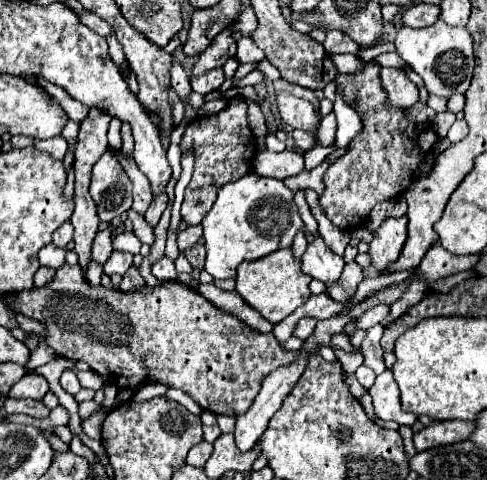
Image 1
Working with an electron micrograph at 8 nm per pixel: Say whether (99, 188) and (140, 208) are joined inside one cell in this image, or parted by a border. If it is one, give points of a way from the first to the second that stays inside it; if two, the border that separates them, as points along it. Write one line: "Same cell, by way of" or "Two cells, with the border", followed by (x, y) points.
Two cells, with the border (113, 150), (113, 154), (120, 160), (124, 171), (128, 174), (128, 179), (131, 179), (133, 185), (132, 209)

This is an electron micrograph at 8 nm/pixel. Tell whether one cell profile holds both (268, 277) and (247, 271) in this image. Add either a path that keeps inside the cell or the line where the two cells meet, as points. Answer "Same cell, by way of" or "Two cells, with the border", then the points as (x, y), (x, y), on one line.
Same cell, by way of (258, 267)

